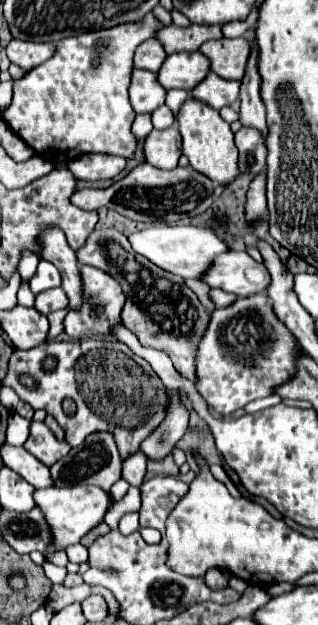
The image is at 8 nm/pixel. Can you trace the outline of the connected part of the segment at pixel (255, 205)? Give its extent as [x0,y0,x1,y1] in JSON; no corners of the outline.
[247,173,267,221]

